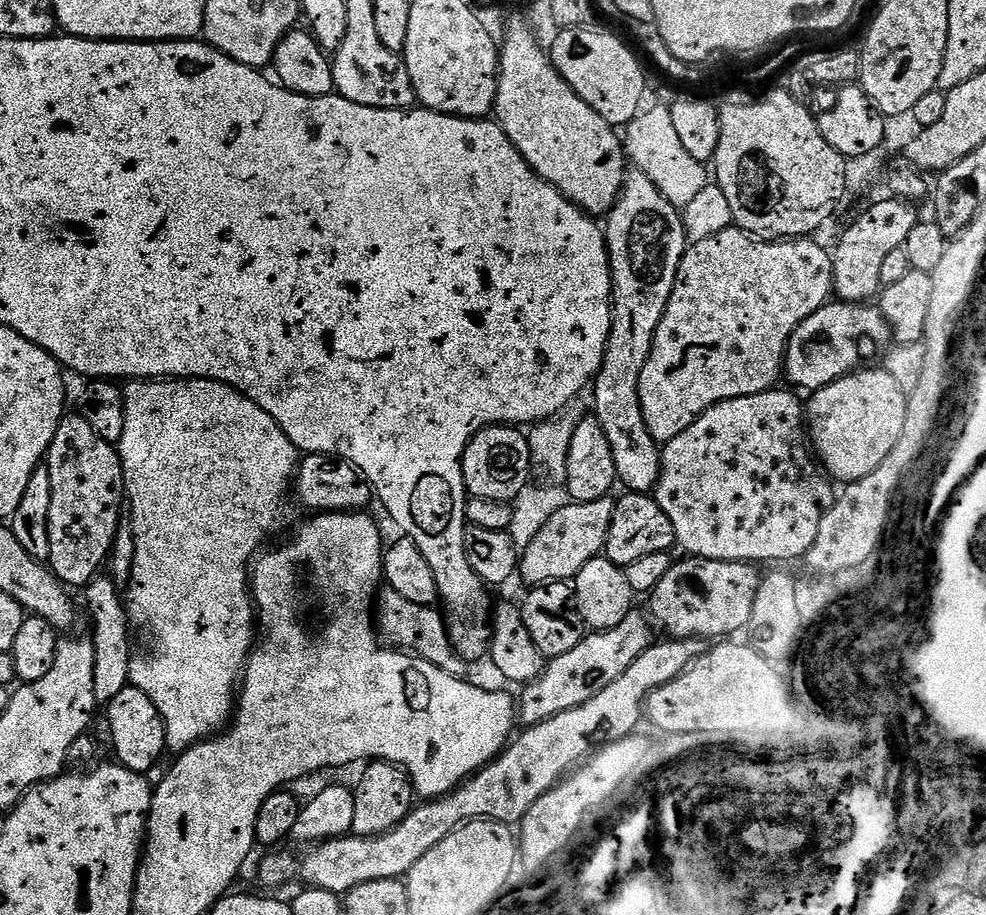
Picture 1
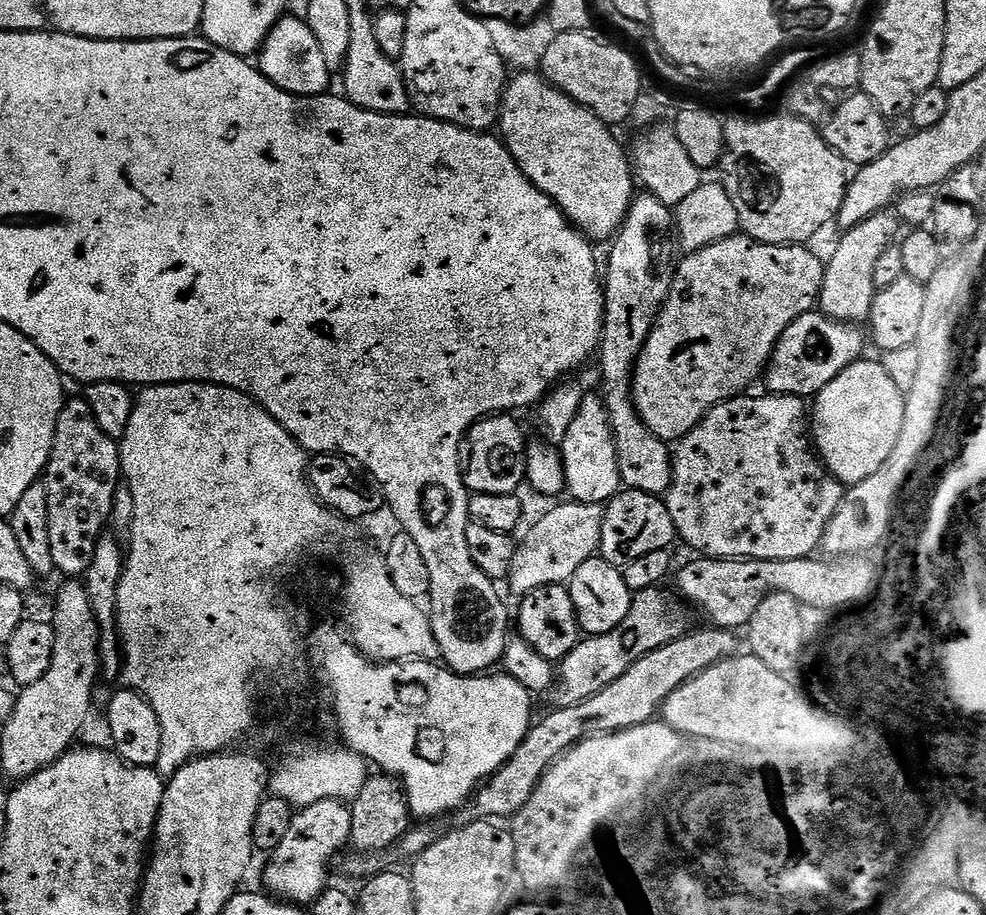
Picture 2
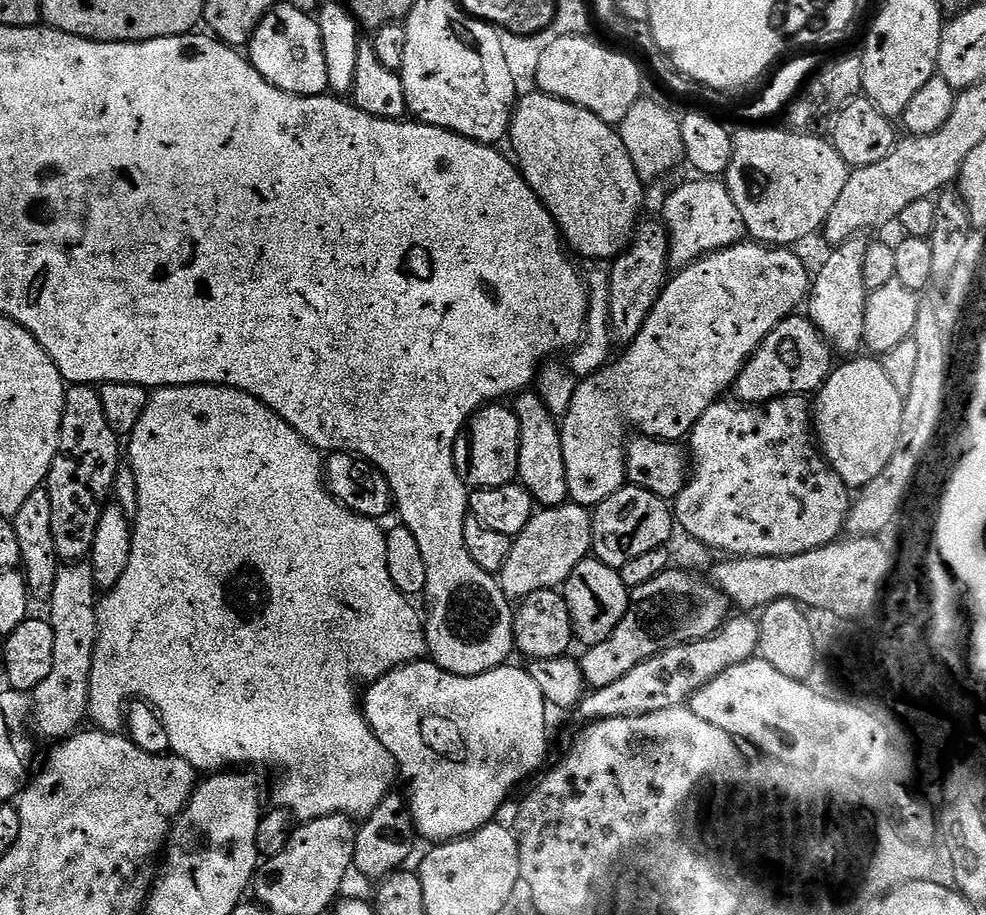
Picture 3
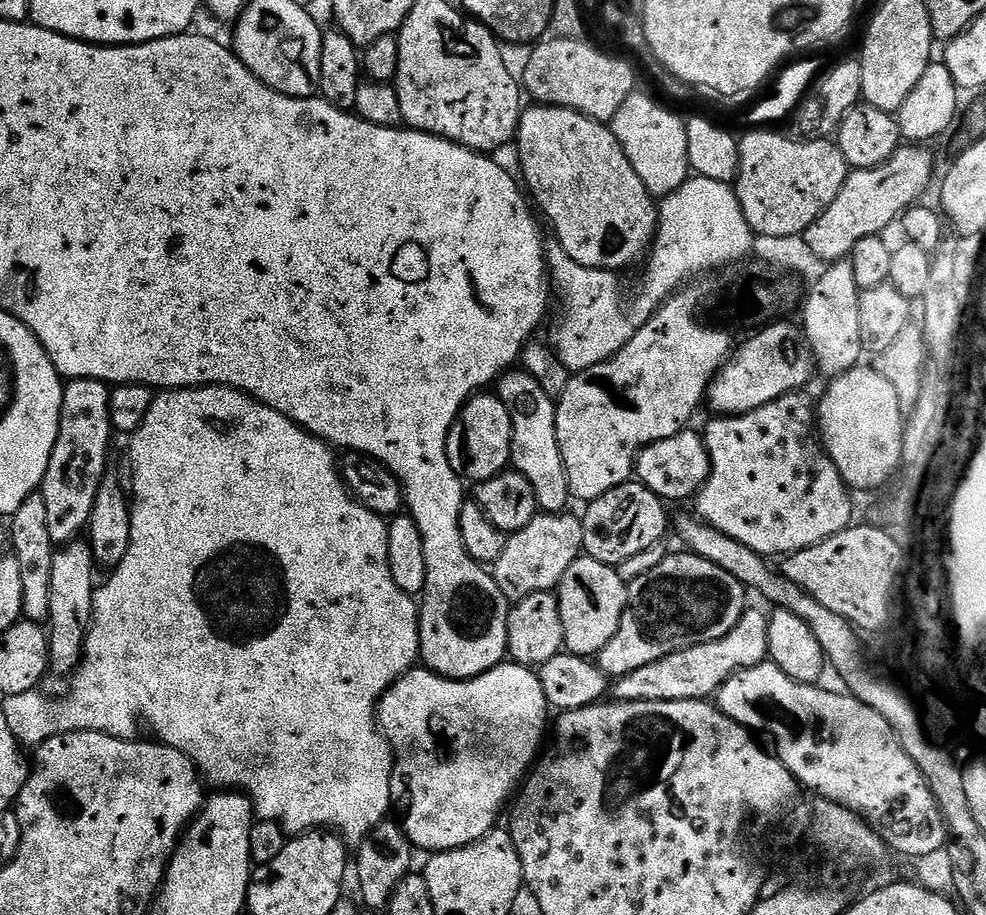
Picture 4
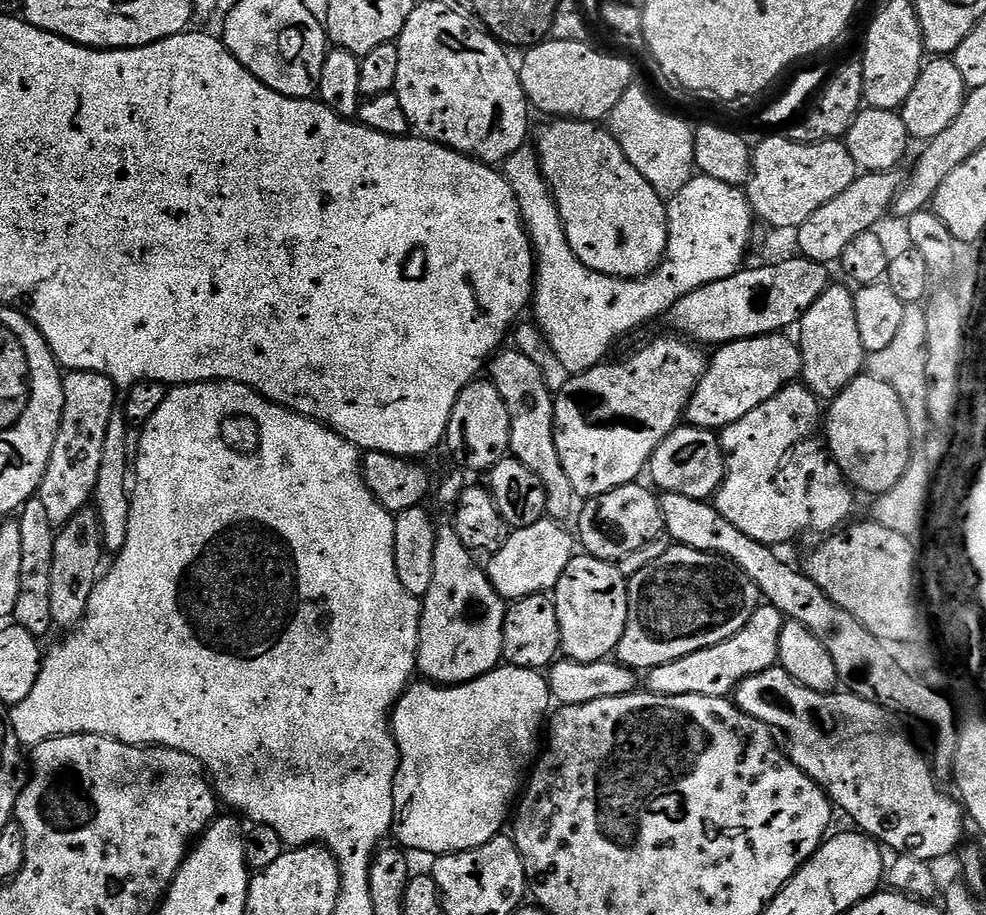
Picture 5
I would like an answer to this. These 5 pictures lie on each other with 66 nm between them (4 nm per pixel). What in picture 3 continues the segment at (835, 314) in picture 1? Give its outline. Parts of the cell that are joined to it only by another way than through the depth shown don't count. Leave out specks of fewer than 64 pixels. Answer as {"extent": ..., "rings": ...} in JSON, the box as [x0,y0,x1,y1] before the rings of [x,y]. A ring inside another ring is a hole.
{"extent":[734,315,834,404],"rings":[[[807,315],[787,316],[746,362],[734,385],[735,399],[745,404],[765,404],[767,400],[777,400],[780,396],[815,393],[834,371],[832,356],[832,345]]]}

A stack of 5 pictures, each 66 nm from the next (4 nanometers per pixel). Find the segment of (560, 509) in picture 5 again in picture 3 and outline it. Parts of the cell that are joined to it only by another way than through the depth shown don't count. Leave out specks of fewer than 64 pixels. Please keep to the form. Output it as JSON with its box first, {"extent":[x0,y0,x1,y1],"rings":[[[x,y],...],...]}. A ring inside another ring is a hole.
{"extent":[514,390,569,508],"rings":[[[525,390],[515,397],[514,411],[520,427],[520,449],[518,450],[518,480],[526,490],[530,490],[532,499],[540,508],[557,508],[560,504],[569,503],[568,487],[566,486],[566,462],[562,458],[562,438],[560,437],[561,425],[557,417],[542,402],[539,392]]]}

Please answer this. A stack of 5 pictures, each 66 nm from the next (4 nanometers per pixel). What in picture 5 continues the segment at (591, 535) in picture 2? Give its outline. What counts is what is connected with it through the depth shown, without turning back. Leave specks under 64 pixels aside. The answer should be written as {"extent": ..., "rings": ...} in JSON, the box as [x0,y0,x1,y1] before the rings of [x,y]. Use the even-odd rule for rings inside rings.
{"extent":[486,518,578,602],"rings":[[[545,518],[534,522],[534,526],[518,528],[505,535],[504,544],[491,553],[489,560],[492,561],[486,564],[488,581],[504,601],[515,602],[527,596],[548,594],[555,589],[558,578],[562,578],[562,570],[566,570],[578,548],[573,533],[571,536],[564,527],[563,523]]]}

